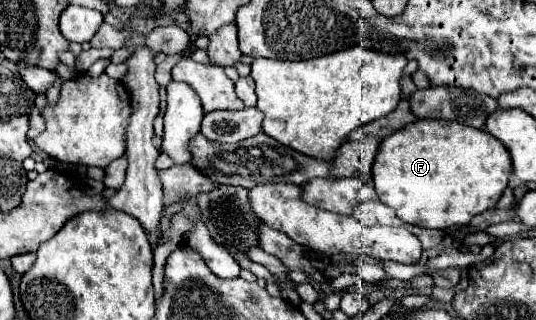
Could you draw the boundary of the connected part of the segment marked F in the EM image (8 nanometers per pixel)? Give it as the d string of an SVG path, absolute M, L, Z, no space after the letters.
M418 119L382 139L382 149L372 165L372 181L378 199L392 207L402 221L430 229L452 229L492 209L508 187L510 171L508 149L484 129Z

